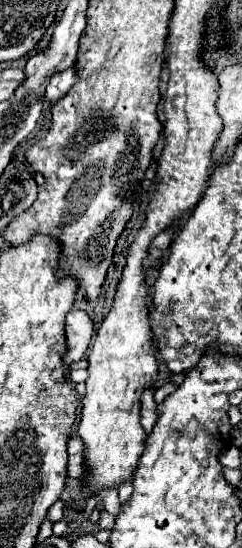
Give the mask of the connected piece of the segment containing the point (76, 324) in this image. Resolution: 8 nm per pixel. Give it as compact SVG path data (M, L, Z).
M69 312L65 334L67 334L67 352L65 352L63 362L67 368L71 362L81 360L85 350L91 344L91 338L93 338L91 318L85 312Z

